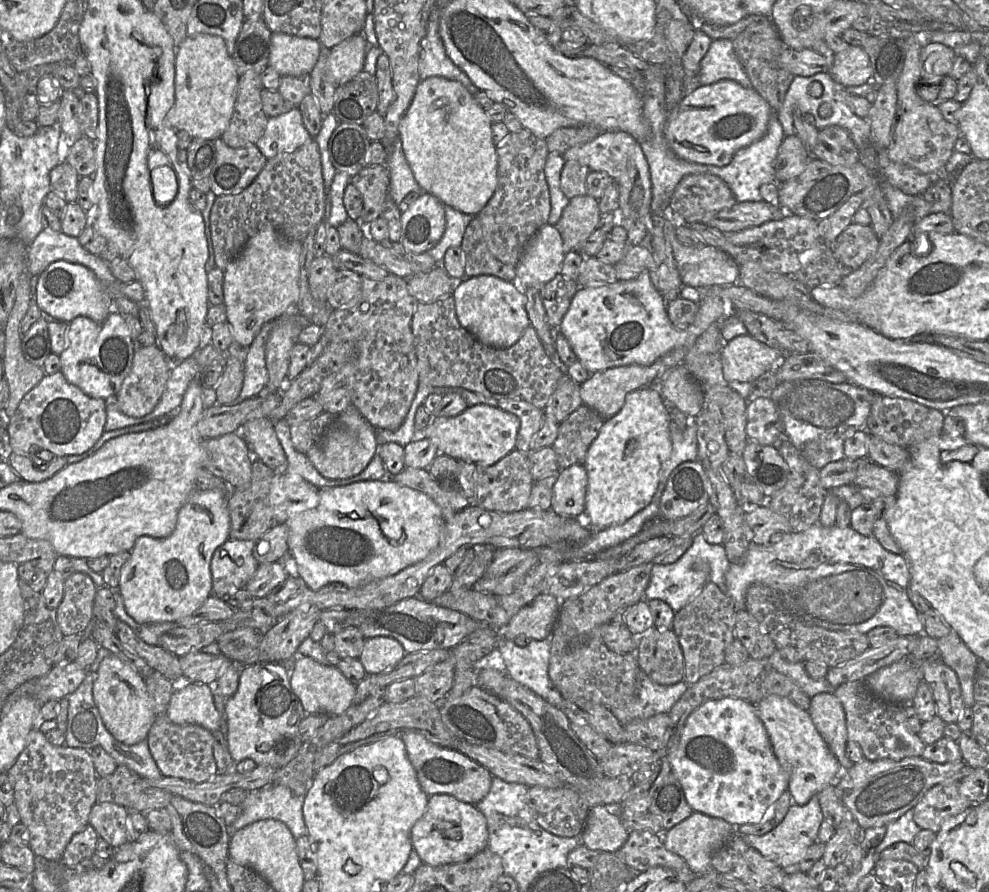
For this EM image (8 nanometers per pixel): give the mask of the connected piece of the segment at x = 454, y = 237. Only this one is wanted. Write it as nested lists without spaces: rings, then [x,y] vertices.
[[[444,205],[446,227],[440,241],[429,250],[430,255],[440,264],[446,251],[450,247],[460,247],[466,227],[474,218],[472,215],[462,213],[451,206]]]

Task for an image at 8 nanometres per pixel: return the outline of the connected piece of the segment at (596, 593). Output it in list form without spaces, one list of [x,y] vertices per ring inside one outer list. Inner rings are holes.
[[[646,563],[616,572],[579,596],[560,603],[558,618],[550,636],[548,675],[563,699],[586,700],[615,709],[630,702],[635,695],[637,675],[641,670],[636,652],[618,654],[610,651],[602,641],[599,627],[609,623],[619,609],[628,608],[644,599],[653,565]]]

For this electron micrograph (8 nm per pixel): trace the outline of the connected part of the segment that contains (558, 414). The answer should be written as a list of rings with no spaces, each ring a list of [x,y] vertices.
[[[564,373],[544,408],[545,415],[561,423],[582,405],[580,390],[581,385],[575,382],[568,373]]]

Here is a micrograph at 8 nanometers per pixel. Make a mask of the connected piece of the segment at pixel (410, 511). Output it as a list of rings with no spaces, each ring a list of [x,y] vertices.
[[[387,478],[337,488],[324,487],[317,505],[299,512],[285,523],[289,529],[288,551],[296,560],[299,576],[308,588],[317,590],[331,582],[359,587],[421,561],[439,545],[444,519],[439,506],[427,494]]]

